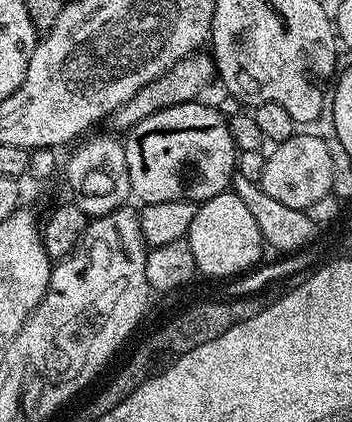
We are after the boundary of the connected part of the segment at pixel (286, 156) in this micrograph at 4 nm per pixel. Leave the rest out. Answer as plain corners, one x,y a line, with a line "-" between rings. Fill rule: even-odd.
297,133
289,137
289,141
278,144
272,151
275,152
264,158
263,172
258,182
262,194
301,211
311,207
313,201
321,201
321,197
332,194
331,186
335,176
333,161
329,157
329,145
321,141
318,133

